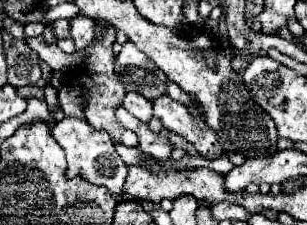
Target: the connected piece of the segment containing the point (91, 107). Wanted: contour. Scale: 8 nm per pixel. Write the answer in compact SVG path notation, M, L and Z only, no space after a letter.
M96 22L96 30L94 32L96 32L94 34L96 40L94 40L94 44L90 44L86 48L88 56L86 56L84 64L80 64L74 70L66 72L64 80L66 80L66 84L68 82L76 82L80 88L84 88L82 96L84 96L84 114L86 114L84 118L86 118L86 122L90 122L94 128L106 130L112 136L112 140L118 140L118 142L122 142L124 146L130 146L130 148L138 148L136 134L126 130L116 120L116 114L114 114L114 110L118 106L122 106L122 98L126 96L126 88L118 82L118 76L116 76L116 70L114 70L116 56L112 52L112 44L116 42L116 32L118 30L114 30L114 26L110 26L108 22Z

